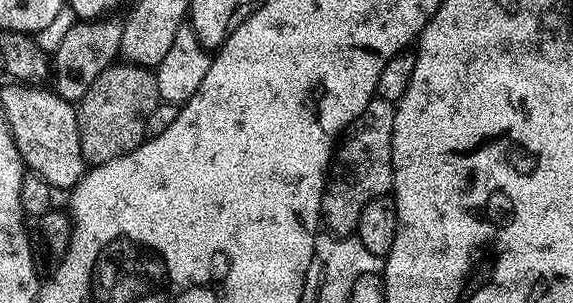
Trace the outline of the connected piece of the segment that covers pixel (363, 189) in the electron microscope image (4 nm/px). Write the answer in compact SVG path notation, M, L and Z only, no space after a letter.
M374 97L339 140L324 180L320 206L323 226L337 237L351 236L358 225L358 217L362 217L362 209L366 209L370 201L388 195L392 190L395 112L395 106L390 101Z

